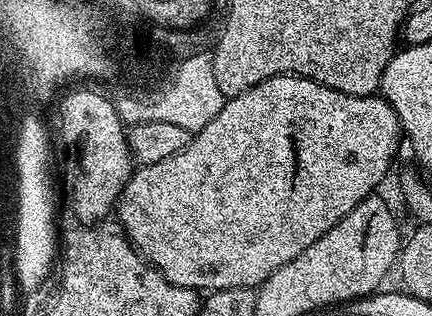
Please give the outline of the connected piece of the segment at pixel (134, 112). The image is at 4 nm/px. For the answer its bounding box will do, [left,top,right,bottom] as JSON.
[116,55,226,135]

